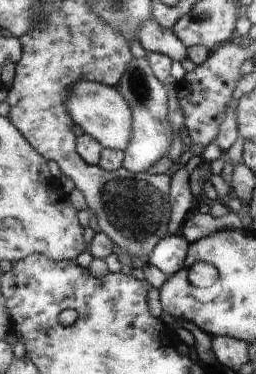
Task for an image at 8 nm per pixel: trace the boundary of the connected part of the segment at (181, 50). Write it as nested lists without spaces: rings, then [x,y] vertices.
[[[153,17],[143,25],[138,43],[147,52],[158,52],[167,55],[171,60],[181,61],[187,58],[187,48],[174,35],[172,29],[161,27]]]

